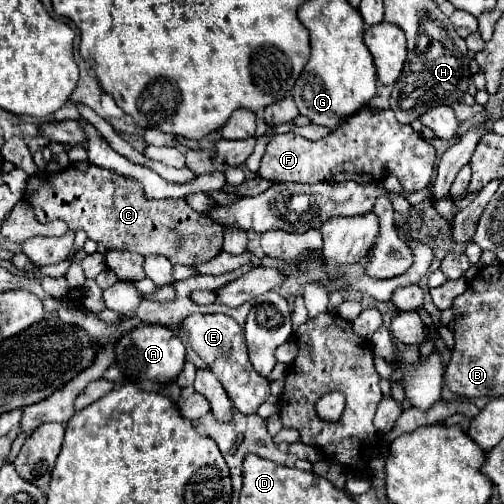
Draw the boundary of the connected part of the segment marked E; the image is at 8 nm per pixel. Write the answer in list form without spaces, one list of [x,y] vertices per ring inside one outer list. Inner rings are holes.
[[[193,313],[181,321],[179,329],[187,333],[187,341],[193,347],[193,351],[209,365],[209,369],[221,381],[221,385],[225,387],[235,409],[239,409],[245,415],[255,413],[257,407],[269,397],[269,381],[263,375],[259,375],[255,371],[255,367],[251,367],[243,327],[237,325],[237,321],[227,315]]]

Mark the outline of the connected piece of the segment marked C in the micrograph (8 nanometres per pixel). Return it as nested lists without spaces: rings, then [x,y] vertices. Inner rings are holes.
[[[87,161],[71,163],[55,175],[37,171],[27,181],[25,201],[33,207],[39,223],[61,219],[73,231],[83,229],[89,239],[101,243],[105,249],[141,255],[159,253],[173,265],[209,261],[221,251],[223,243],[223,227],[191,209],[185,199],[147,199],[137,181],[127,181],[127,177]],[[177,241],[183,243],[179,249]]]

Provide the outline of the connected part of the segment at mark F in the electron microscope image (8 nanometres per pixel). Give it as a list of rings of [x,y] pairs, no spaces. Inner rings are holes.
[[[363,107],[329,135],[319,141],[309,141],[295,133],[275,135],[267,143],[267,153],[261,161],[261,177],[273,183],[341,183],[357,181],[371,183],[381,181],[385,171],[395,173],[407,193],[425,189],[435,167],[435,147],[429,145],[411,125],[403,125],[395,119],[391,109]]]

